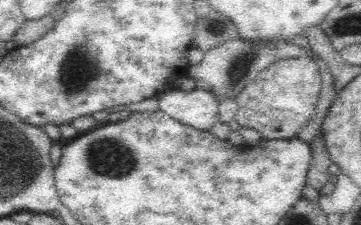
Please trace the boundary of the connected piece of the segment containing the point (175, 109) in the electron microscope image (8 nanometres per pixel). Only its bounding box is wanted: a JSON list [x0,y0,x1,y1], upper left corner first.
[157,87,220,131]

